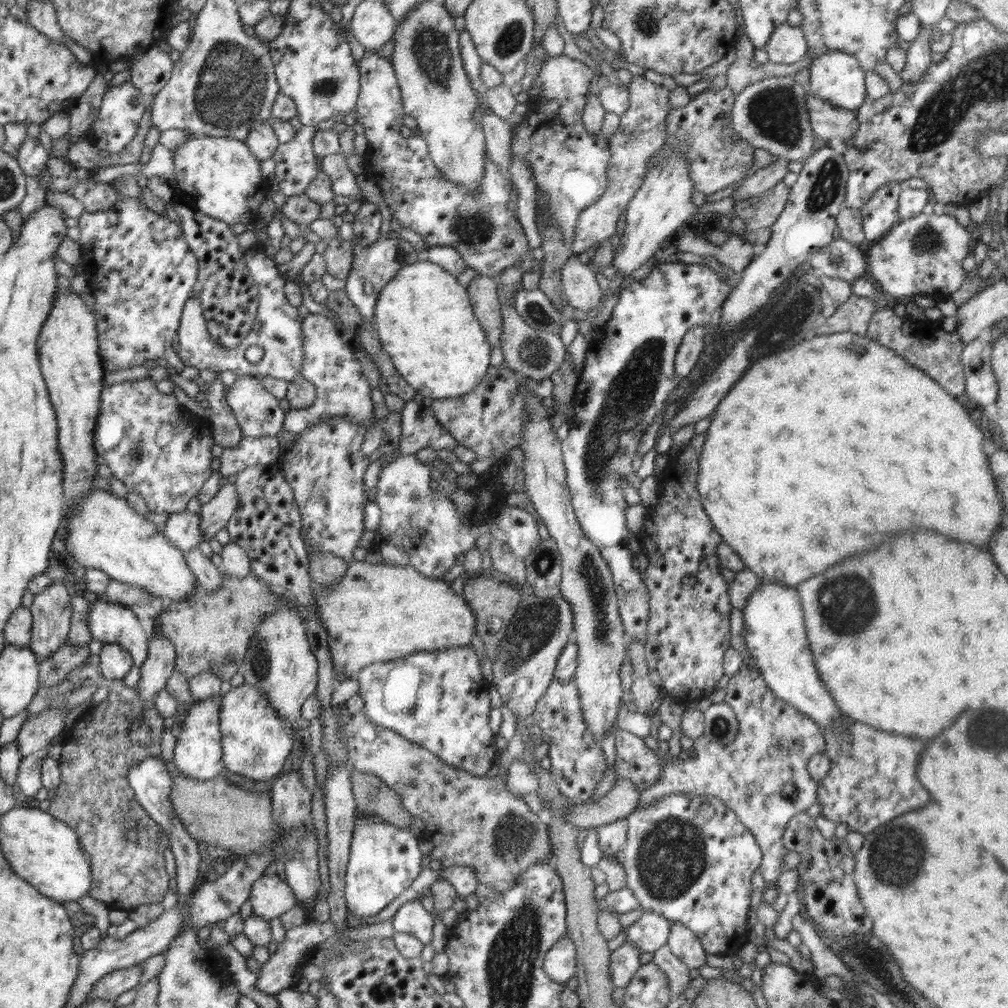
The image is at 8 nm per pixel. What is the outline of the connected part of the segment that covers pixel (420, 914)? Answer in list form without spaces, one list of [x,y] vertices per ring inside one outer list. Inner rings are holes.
[[[420,900],[406,901],[393,914],[395,931],[412,934],[424,945],[431,943],[433,926],[433,916],[424,909]]]

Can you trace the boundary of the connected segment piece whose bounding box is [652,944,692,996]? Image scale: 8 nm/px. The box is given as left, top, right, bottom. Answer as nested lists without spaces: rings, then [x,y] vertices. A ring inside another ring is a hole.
[[[666,945],[659,946],[655,951],[655,957],[652,962],[656,963],[658,968],[668,977],[671,994],[679,996],[688,986],[690,978],[690,969],[677,956],[672,954],[670,947]]]

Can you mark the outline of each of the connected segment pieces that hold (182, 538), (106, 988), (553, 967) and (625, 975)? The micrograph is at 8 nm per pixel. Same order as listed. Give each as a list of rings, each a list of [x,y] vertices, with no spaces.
[[[189,510],[170,513],[163,534],[168,541],[174,542],[180,551],[194,550],[200,546],[200,543],[206,542],[199,528],[200,521],[199,514]]]
[[[138,963],[132,967],[121,968],[105,974],[95,984],[95,987],[92,987],[86,1001],[91,998],[103,998],[103,1000],[115,1002],[117,996],[123,992],[137,988],[140,980],[140,965],[141,963]]]
[[[567,932],[560,941],[550,947],[543,960],[544,972],[557,983],[566,984],[575,976],[576,949]]]
[[[625,942],[611,952],[609,969],[615,988],[624,988],[640,966],[639,956],[643,951],[637,946]]]

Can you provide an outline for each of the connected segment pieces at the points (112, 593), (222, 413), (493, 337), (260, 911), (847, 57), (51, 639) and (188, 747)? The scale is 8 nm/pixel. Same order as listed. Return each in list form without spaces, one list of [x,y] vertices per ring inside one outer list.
[[[113,579],[105,593],[110,602],[132,610],[140,620],[140,625],[150,634],[153,633],[158,614],[162,614],[167,605],[167,601],[148,594],[146,590],[140,590],[138,586],[118,583]]]
[[[220,373],[216,374],[218,374],[218,378],[210,384],[209,391],[206,393],[208,406],[211,409],[208,421],[211,425],[215,444],[224,449],[229,446],[238,446],[242,431],[236,422],[233,410],[227,405],[225,387]]]
[[[477,273],[468,286],[474,316],[485,330],[492,348],[500,348],[503,318],[497,297],[497,282],[493,277]]]
[[[279,870],[269,871],[252,885],[249,898],[252,912],[268,921],[279,918],[298,904],[292,893]]]
[[[827,50],[815,58],[810,66],[810,84],[807,87],[809,94],[826,101],[826,104],[850,110],[855,113],[864,104],[867,96],[865,86],[865,72],[862,70],[858,60],[851,54],[839,50]]]
[[[62,580],[50,582],[42,593],[34,595],[30,606],[32,629],[28,645],[39,661],[67,642],[72,608],[70,594]]]
[[[218,694],[212,699],[198,700],[187,706],[186,713],[181,716],[182,731],[176,739],[173,763],[188,778],[210,780],[224,770],[219,713],[222,699],[224,697]]]

